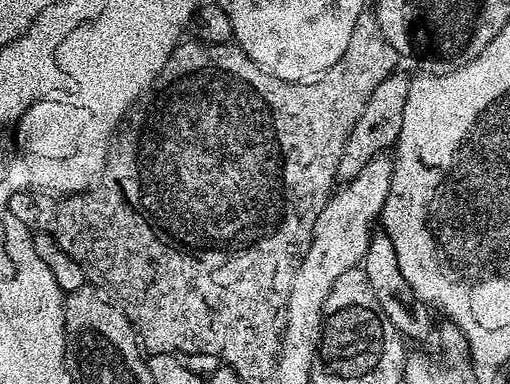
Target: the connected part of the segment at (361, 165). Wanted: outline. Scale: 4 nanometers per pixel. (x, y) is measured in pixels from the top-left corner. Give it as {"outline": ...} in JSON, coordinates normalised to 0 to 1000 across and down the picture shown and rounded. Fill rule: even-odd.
{"outline":[[[773,188],[727,242],[720,276],[696,313],[696,333],[688,333],[688,354],[680,354],[680,375],[673,385],[673,406],[665,406],[663,466],[684,479],[690,464],[700,464],[731,422],[737,401],[755,388],[776,383],[778,357],[790,333],[790,281],[798,281],[798,240],[802,237],[804,195]]]}

